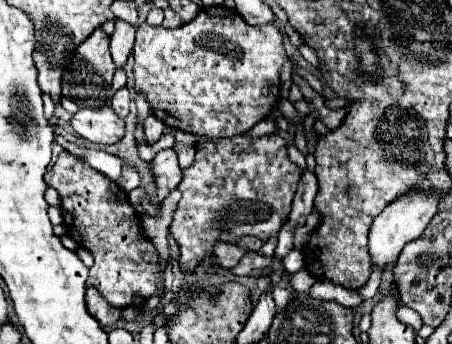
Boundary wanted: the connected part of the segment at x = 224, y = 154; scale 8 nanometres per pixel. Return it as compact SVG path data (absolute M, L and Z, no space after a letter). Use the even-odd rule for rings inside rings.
M280 134L264 138L220 138L198 142L192 166L182 170L178 190L182 198L172 216L170 232L180 244L180 264L188 270L212 254L216 240L232 242L252 234L268 240L288 218L301 169L288 160L286 140Z

